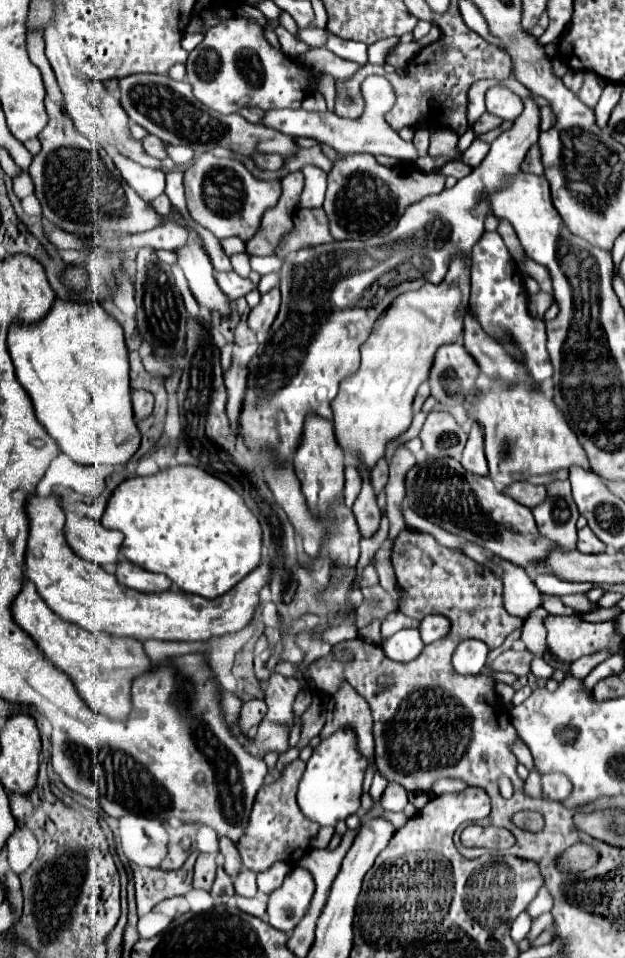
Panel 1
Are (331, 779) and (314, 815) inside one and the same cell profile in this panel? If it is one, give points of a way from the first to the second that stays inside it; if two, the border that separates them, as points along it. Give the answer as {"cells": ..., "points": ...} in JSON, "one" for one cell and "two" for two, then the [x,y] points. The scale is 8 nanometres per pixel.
{"cells":"one","points":[[324,798]]}

